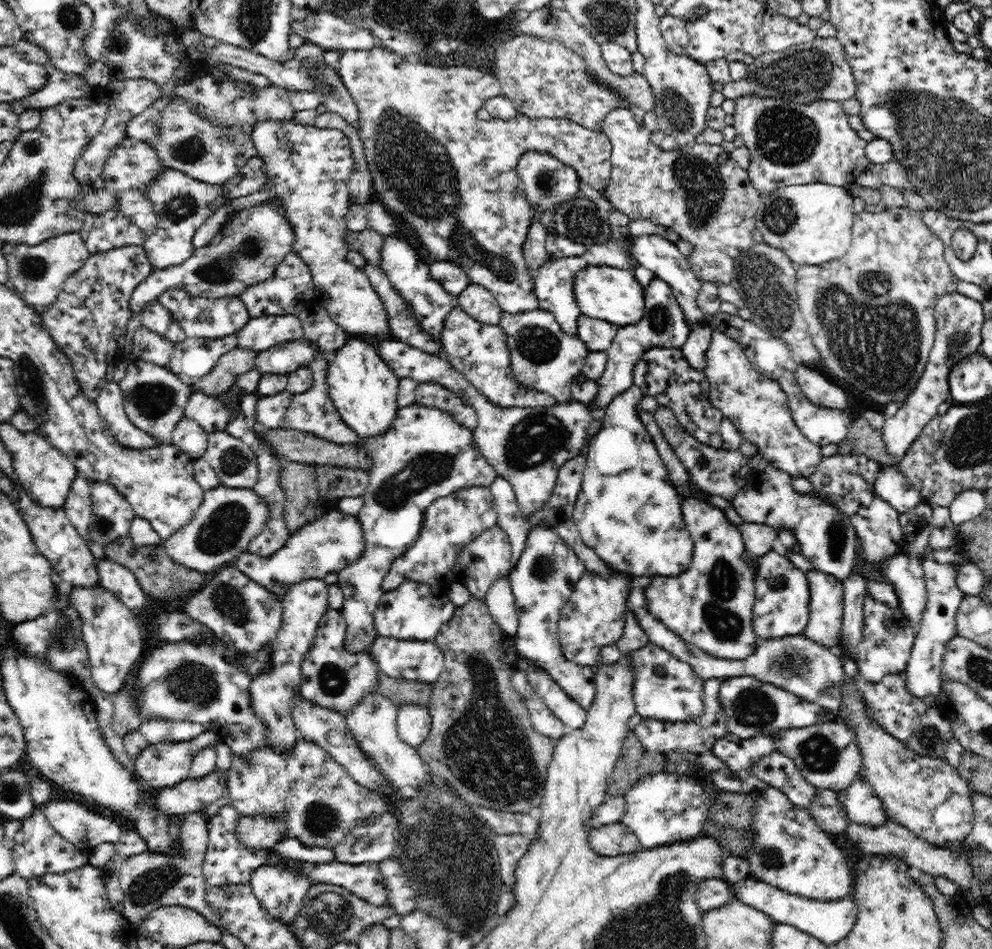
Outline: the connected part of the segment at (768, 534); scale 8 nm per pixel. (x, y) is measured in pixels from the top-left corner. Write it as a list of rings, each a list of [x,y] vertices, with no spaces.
[[[742,523],[738,526],[750,556],[762,557],[778,548],[778,533],[767,524]]]

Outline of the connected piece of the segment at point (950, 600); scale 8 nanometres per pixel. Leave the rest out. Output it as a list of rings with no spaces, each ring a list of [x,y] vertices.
[[[923,559],[923,571],[926,587],[926,608],[922,620],[915,629],[915,641],[911,650],[903,681],[912,697],[925,701],[927,697],[937,697],[944,677],[942,677],[942,658],[946,654],[946,644],[957,635],[955,618],[965,594],[956,584],[958,566],[940,564],[934,560]]]

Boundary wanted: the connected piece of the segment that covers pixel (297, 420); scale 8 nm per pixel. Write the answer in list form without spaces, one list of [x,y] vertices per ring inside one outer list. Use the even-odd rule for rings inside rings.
[[[326,351],[316,352],[314,360],[310,362],[308,368],[313,374],[313,383],[311,387],[302,394],[295,394],[292,397],[289,407],[286,409],[285,423],[286,427],[300,432],[310,432],[311,435],[332,444],[357,444],[358,435],[352,431],[346,423],[342,422],[342,417],[338,415],[337,408],[329,398],[327,390],[327,373],[329,368],[330,353]]]

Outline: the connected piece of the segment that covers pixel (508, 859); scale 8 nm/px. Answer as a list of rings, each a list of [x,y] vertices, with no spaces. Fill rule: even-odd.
[[[494,835],[494,848],[498,852],[500,878],[509,888],[515,883],[515,868],[522,856],[526,855],[528,847],[535,839],[533,835]]]

